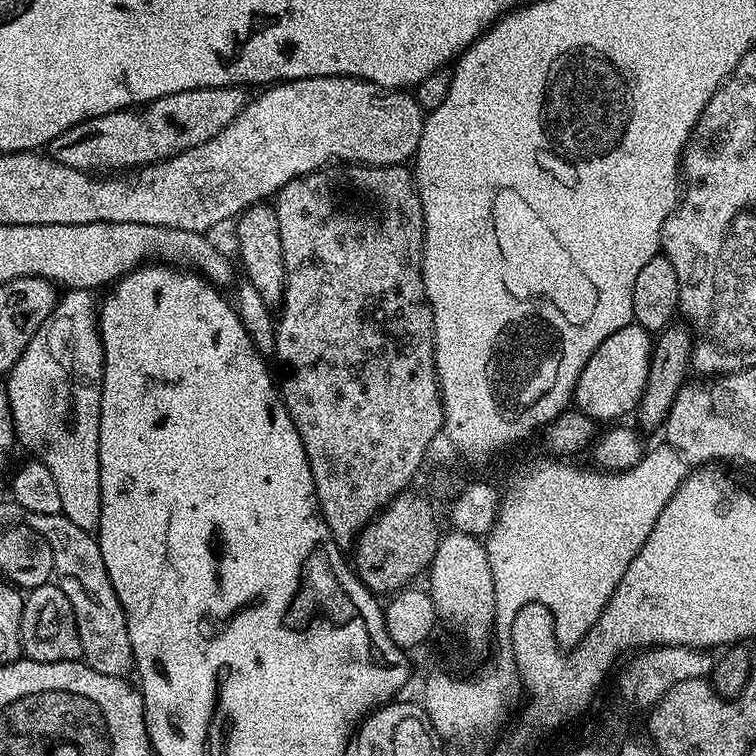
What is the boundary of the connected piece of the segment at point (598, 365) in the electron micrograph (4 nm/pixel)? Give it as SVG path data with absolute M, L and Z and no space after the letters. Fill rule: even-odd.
M633 322L622 326L622 330L614 330L614 334L590 354L586 366L582 366L574 393L575 407L597 422L616 422L627 412L628 415L635 413L646 386L653 343L653 337L641 324Z

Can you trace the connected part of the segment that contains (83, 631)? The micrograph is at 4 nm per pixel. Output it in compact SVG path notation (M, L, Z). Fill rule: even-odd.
M63 512L58 514L27 513L26 523L50 546L52 571L55 583L70 600L81 639L83 663L98 670L98 674L127 677L136 667L134 650L130 646L130 630L126 626L126 614L118 594L114 594L114 582L106 574L106 562L102 562L100 541L93 533L74 526ZM129 672L129 673L128 673Z

